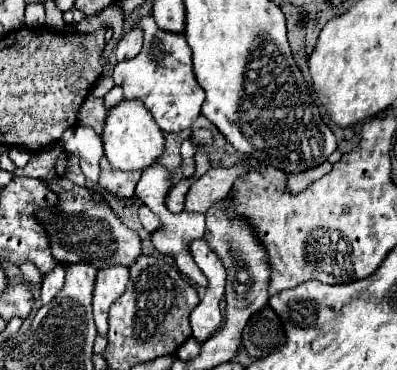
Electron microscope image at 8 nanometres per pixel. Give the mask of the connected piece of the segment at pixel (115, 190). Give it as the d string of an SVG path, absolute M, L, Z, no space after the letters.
M106 157L100 159L100 179L98 179L98 185L108 191L110 195L114 195L116 199L124 199L128 203L132 203L136 199L134 195L134 189L136 189L136 183L140 179L140 171L116 171Z

